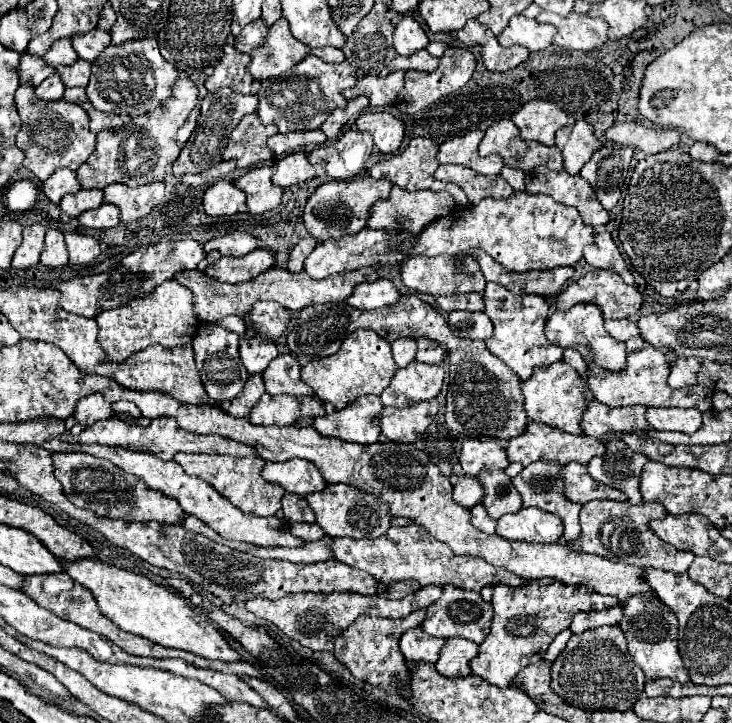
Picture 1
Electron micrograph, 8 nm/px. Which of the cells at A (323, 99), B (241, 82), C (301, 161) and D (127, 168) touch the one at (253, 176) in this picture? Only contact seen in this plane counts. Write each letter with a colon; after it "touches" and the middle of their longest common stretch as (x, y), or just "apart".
A: apart
B: apart
C: touches (273, 182)
D: apart

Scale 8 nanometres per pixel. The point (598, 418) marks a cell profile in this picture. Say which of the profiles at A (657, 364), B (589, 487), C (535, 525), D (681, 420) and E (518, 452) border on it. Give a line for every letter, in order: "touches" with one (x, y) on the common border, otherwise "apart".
A: touches (619, 406)
B: apart
C: apart
D: touches (645, 418)
E: touches (590, 437)

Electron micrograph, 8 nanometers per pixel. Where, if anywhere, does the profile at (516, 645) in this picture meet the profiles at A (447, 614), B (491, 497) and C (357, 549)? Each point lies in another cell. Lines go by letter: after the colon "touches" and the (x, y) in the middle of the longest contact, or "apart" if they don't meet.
A: touches (490, 624)
B: apart
C: touches (509, 585)

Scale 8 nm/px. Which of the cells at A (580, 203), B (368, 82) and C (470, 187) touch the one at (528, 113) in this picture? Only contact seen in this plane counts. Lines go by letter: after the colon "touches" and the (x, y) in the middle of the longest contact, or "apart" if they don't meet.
A: apart
B: apart
C: apart

